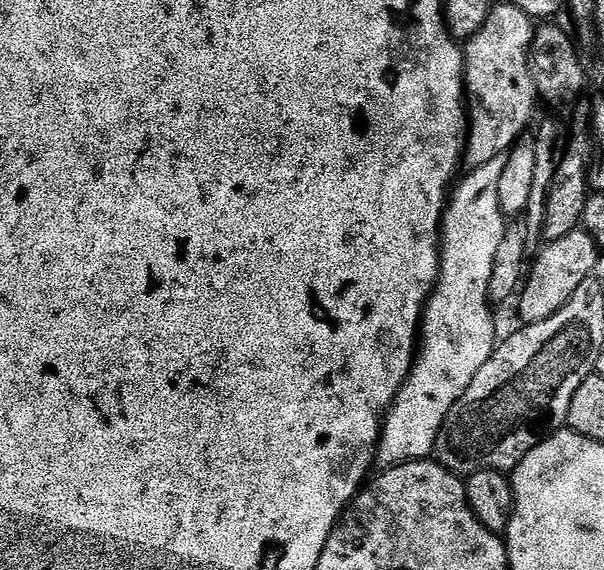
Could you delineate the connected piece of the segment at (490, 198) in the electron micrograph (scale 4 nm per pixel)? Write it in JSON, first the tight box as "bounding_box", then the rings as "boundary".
{"bounding_box":[377,155,506,469],"boundary":[[[506,155],[497,156],[480,168],[470,169],[466,173],[468,176],[454,185],[443,209],[438,279],[427,307],[423,310],[421,339],[417,344],[411,373],[399,387],[399,393],[384,419],[383,431],[379,433],[377,464],[380,469],[405,464],[408,460],[425,460],[434,453],[435,439],[449,410],[455,405],[457,398],[461,398],[461,394],[469,390],[469,382],[473,382],[477,370],[481,370],[481,366],[489,362],[497,347],[495,324],[491,321],[493,308],[488,301],[487,290],[489,277],[493,274],[493,258],[497,255],[497,245],[501,243],[505,231],[505,217],[499,209],[497,198],[497,182],[501,178],[501,170],[505,170],[506,161]]]}

